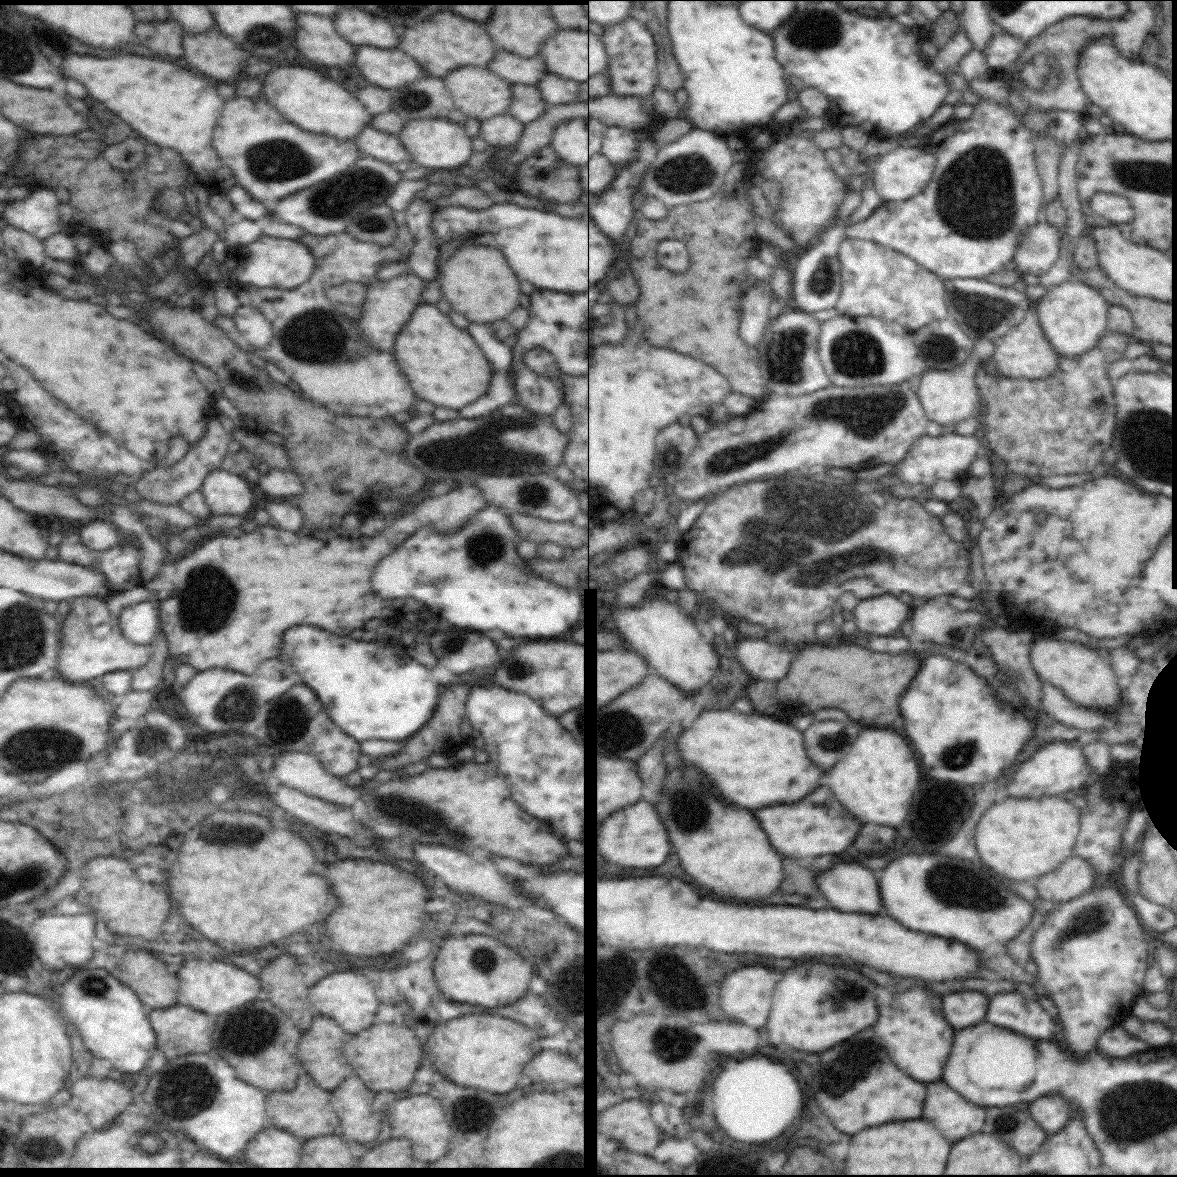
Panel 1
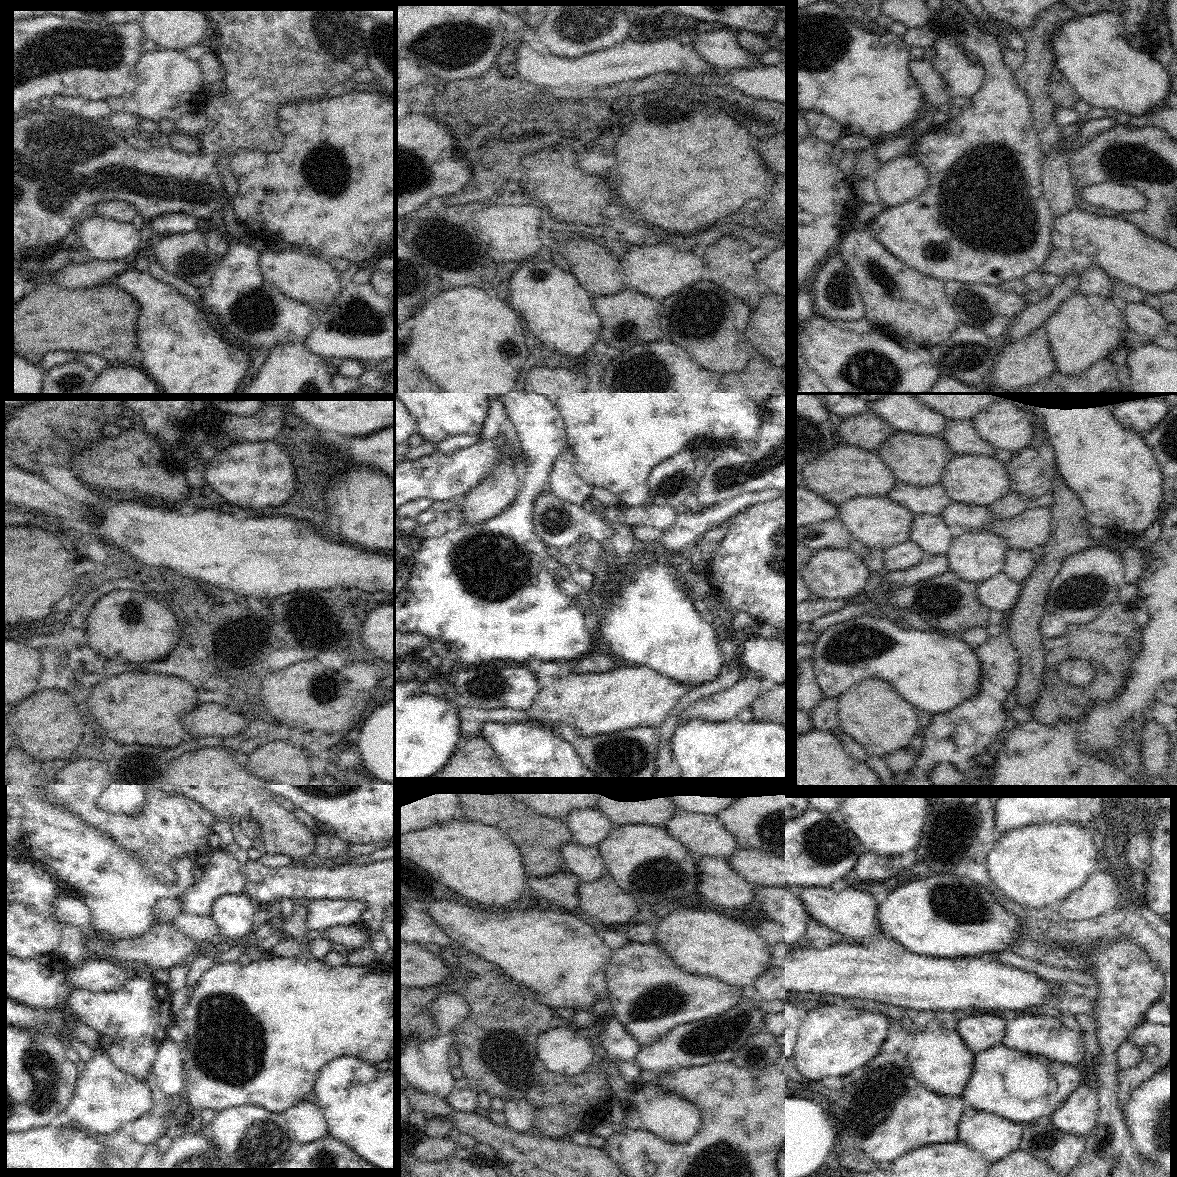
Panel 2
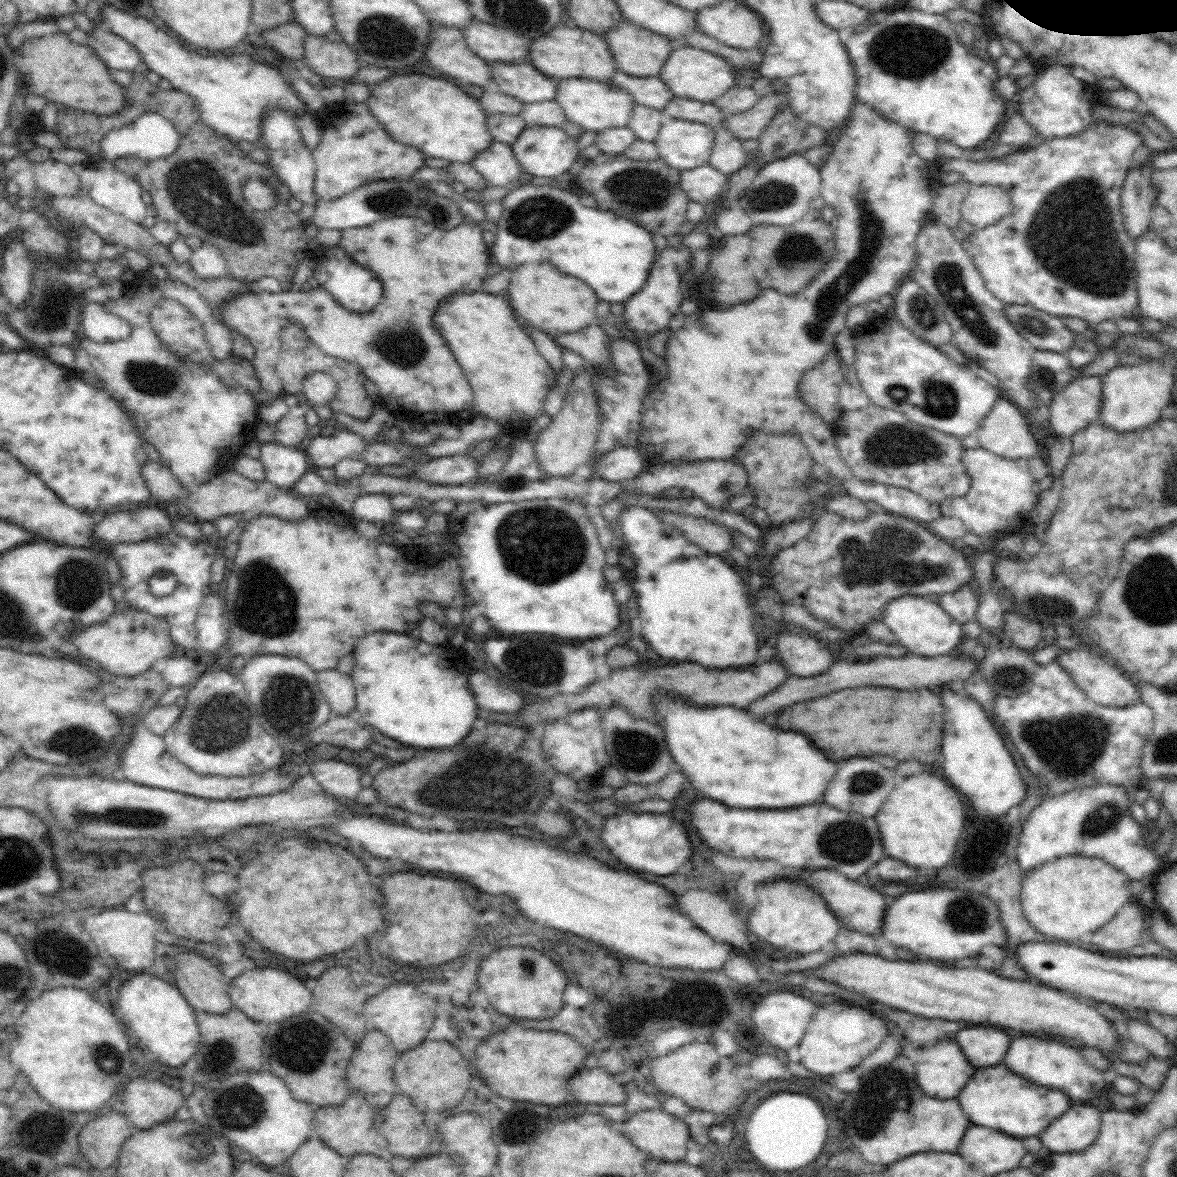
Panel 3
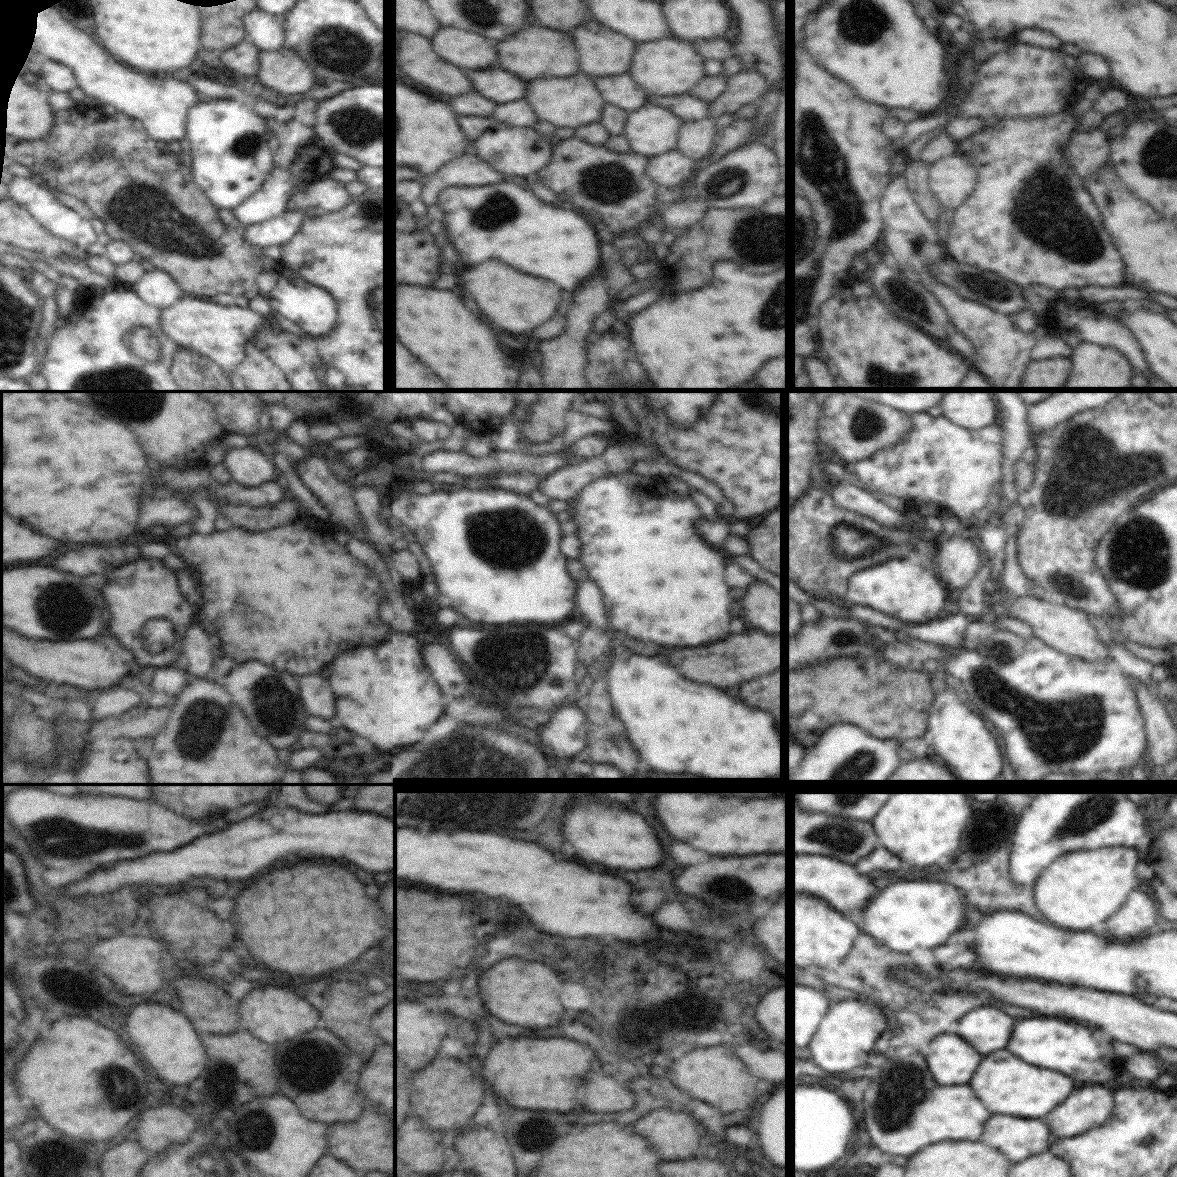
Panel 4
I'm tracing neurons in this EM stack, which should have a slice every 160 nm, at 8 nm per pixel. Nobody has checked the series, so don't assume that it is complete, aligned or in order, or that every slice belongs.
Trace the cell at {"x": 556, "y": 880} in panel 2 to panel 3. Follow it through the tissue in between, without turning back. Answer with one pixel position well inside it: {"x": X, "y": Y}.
{"x": 290, "y": 39}

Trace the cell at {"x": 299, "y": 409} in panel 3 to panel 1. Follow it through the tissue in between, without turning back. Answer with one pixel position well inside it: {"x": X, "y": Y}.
{"x": 169, "y": 485}

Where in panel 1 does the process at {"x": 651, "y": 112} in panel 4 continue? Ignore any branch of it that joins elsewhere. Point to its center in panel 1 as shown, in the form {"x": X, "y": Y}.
{"x": 581, "y": 141}

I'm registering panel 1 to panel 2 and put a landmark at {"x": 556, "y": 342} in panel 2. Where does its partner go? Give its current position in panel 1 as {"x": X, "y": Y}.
{"x": 109, "y": 1056}

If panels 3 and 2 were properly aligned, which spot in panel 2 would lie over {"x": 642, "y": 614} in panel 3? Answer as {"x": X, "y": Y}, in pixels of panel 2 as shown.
{"x": 595, "y": 623}

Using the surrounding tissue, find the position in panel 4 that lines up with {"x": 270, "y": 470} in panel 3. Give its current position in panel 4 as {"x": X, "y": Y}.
{"x": 246, "y": 482}

